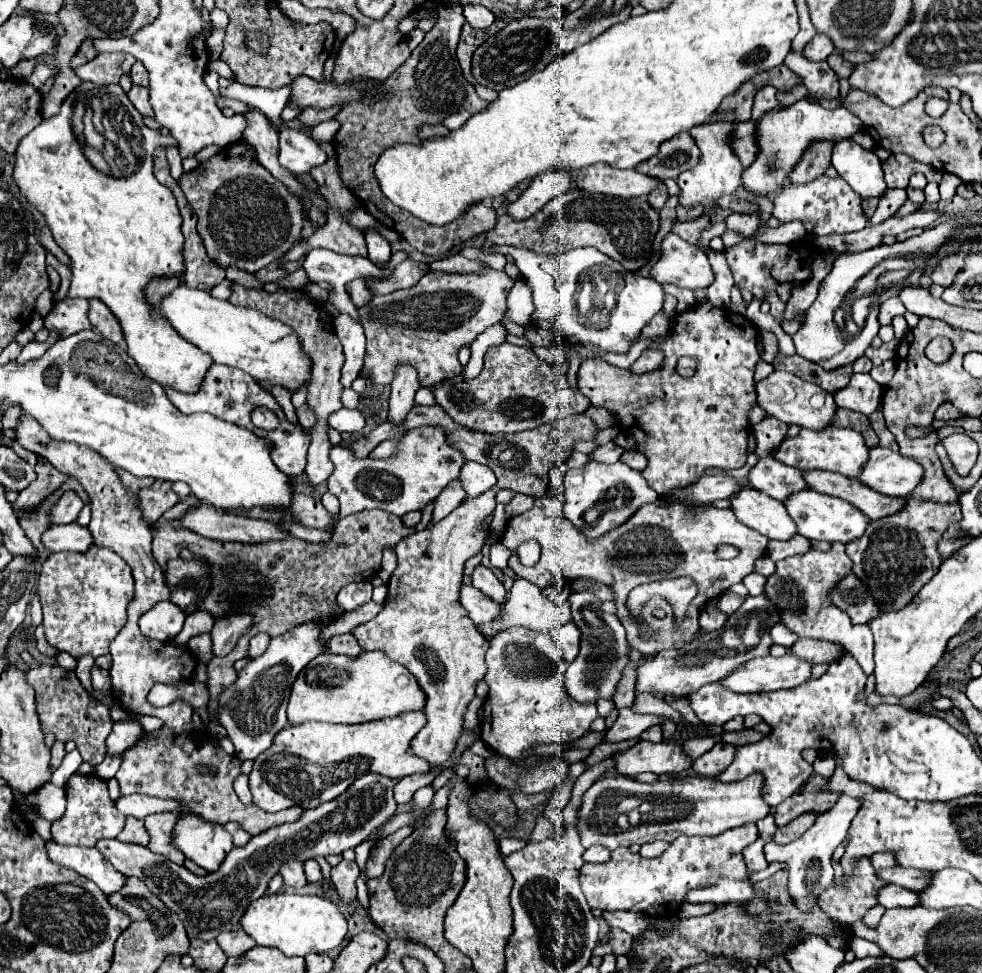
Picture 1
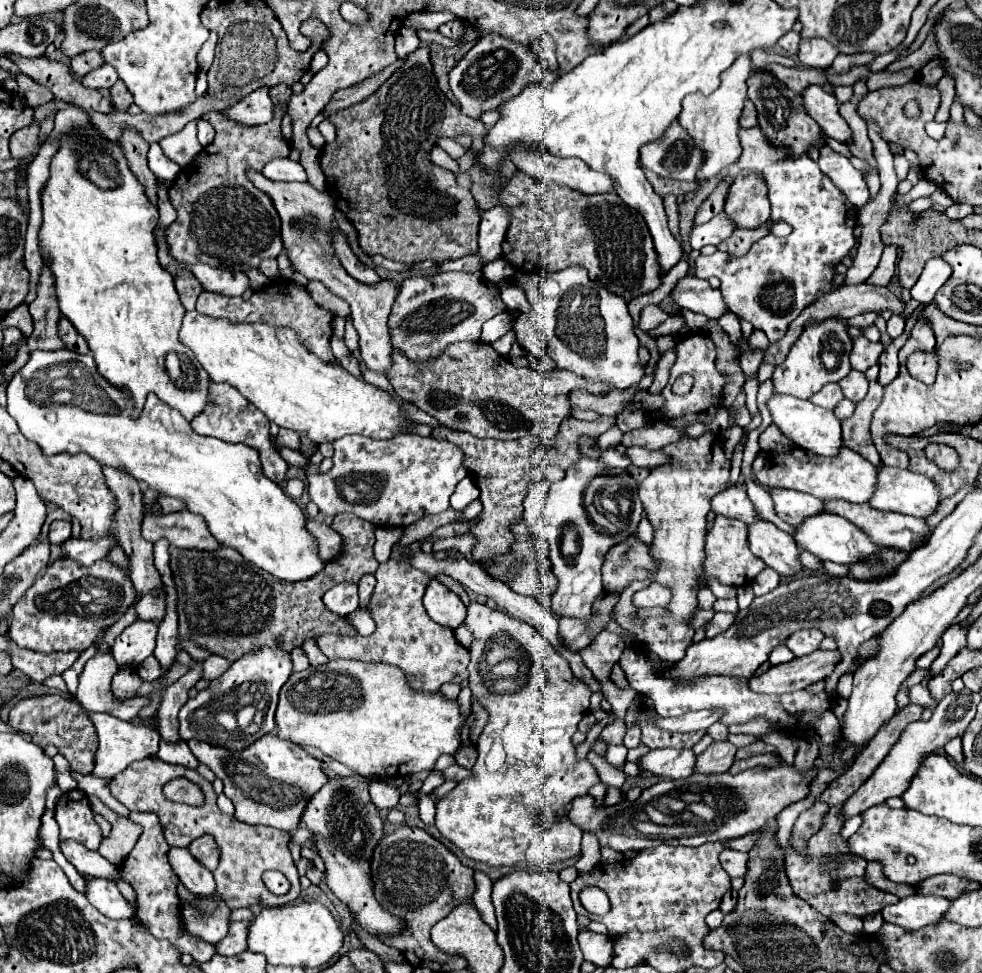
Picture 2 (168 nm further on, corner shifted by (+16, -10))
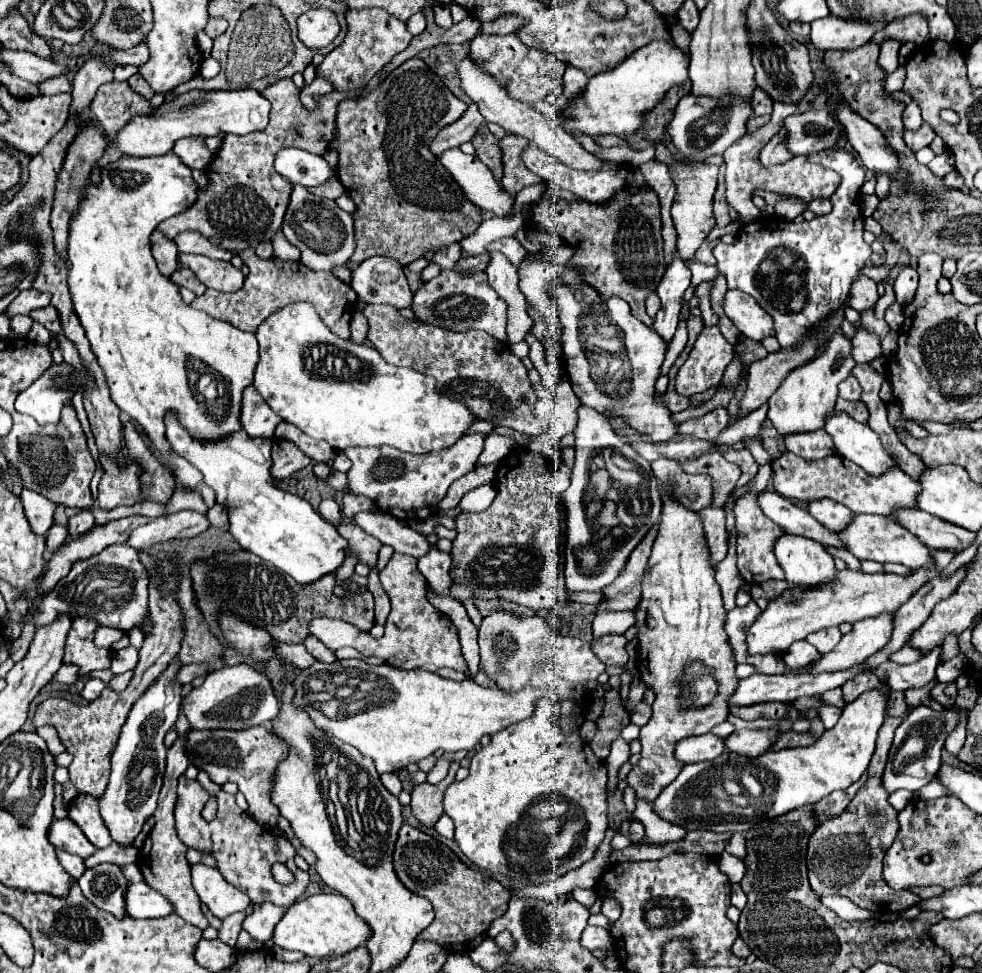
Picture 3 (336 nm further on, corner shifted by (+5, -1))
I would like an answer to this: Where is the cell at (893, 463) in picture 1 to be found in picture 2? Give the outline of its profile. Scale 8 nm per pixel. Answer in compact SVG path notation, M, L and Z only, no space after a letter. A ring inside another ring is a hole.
M882 464L878 466L878 486L870 500L870 506L878 510L890 510L890 512L916 516L916 518L928 518L940 506L940 492L938 492L936 482L924 474L916 474L910 470L900 470L900 468Z

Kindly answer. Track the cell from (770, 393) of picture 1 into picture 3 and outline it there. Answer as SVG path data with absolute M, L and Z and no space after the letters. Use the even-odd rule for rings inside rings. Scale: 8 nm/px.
M833 411L827 415L823 429L831 435L839 455L857 463L871 475L879 475L895 465L895 461L891 461L891 457L883 451L875 431L871 431L869 425L857 423L849 413Z

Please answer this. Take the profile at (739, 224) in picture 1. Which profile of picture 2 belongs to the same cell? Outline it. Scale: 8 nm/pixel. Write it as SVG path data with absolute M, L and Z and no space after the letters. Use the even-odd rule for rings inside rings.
M738 172L724 210L738 228L764 226L770 218L770 204L762 172Z

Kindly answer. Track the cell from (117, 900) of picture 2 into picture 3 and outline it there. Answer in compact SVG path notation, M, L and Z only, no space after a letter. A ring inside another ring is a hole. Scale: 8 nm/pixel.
M147 883L127 885L125 891L125 911L129 917L147 919L147 917L167 917L173 913L171 903L153 891Z

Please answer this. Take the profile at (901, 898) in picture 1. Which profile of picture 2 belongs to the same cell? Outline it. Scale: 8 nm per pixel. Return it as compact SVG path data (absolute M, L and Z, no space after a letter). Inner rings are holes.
M916 894L902 898L898 904L886 906L882 910L882 916L886 922L892 922L906 930L920 930L928 924L938 924L944 918L944 912L948 912L948 904L950 900L942 896Z

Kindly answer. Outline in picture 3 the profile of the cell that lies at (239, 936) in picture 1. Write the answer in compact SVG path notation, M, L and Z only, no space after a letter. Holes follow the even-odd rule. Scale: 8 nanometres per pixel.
M259 903L253 905L253 913L245 917L245 921L241 923L241 927L255 939L255 941L269 941L271 939L271 931L275 929L275 923L283 917L285 907L273 905L273 903Z

